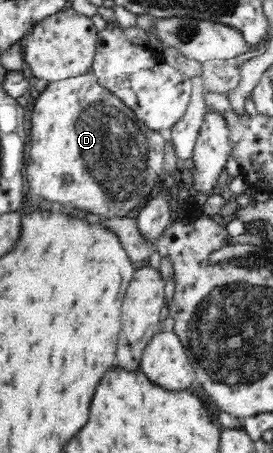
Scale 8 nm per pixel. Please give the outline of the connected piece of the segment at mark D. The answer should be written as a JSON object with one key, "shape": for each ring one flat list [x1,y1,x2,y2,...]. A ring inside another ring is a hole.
{"shape":[[91,71,83,73,79,76,67,77,66,79,54,80,49,82,39,97,36,98,31,115,31,148,29,148,29,161,27,162,27,182,29,183,29,189,32,196,41,197,49,202,61,202,58,206,63,204,75,204,75,206,81,206,81,208,87,208,103,218,113,218,116,216,125,216,127,214,133,214,138,211,147,202,147,199,155,192,155,189,163,182,163,156,165,140,163,136,157,132,152,132,148,129,141,119,137,118,135,111,131,110,123,101,115,96,103,85,99,84,97,77],[64,175,71,177,73,182,65,182]]}

